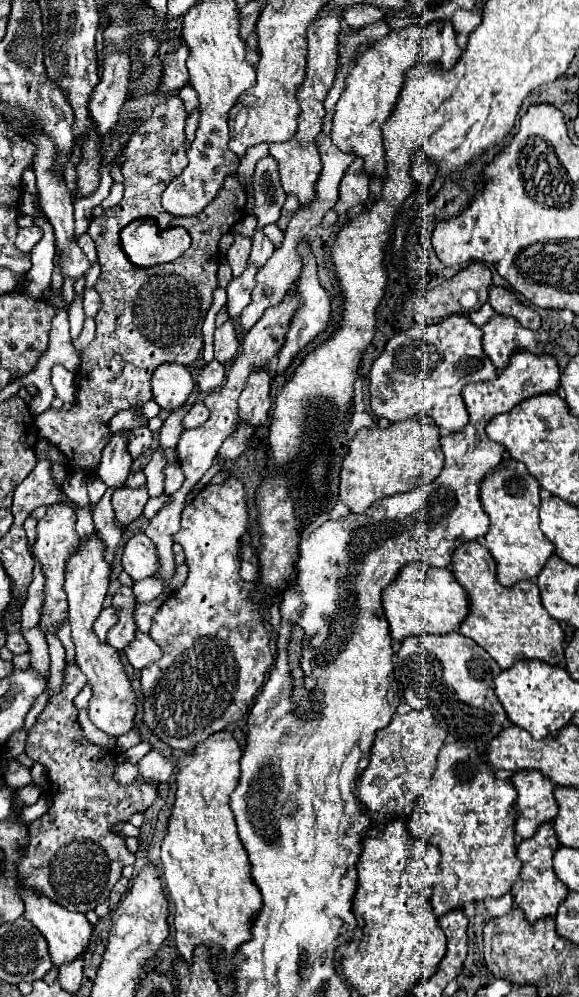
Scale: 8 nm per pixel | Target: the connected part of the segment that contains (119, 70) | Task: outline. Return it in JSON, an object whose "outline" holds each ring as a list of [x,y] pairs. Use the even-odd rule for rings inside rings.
{"outline":[[[128,53],[108,55],[102,63],[100,83],[96,85],[96,91],[92,93],[92,99],[88,103],[92,123],[96,123],[96,135],[100,135],[100,139],[106,133],[110,133],[110,129],[118,121],[120,109],[126,99],[128,73],[130,73]]]}

